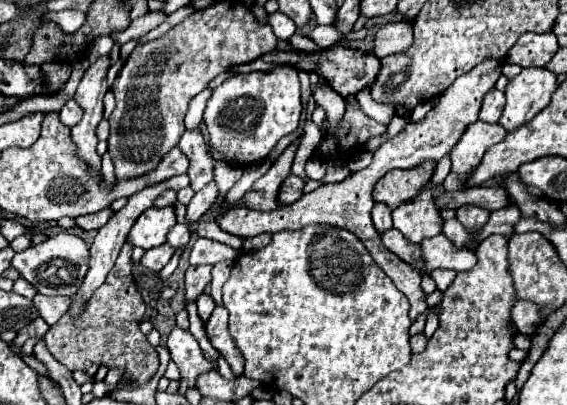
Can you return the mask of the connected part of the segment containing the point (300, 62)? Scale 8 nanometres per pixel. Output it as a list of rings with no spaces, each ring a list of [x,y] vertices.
[[[330,47],[322,53],[310,53],[310,55],[302,55],[302,53],[284,53],[284,51],[272,51],[272,53],[266,53],[262,57],[258,57],[256,61],[252,63],[246,63],[246,65],[240,65],[240,67],[234,67],[234,71],[238,73],[248,73],[248,71],[266,71],[270,69],[272,65],[280,65],[280,63],[286,63],[286,65],[292,65],[296,69],[304,69],[304,71],[316,71],[318,75],[324,75],[326,81],[330,83],[330,87],[346,97],[346,95],[356,95],[362,87],[366,85],[372,85],[374,83],[374,77],[380,69],[380,59],[374,55],[374,53],[364,53],[364,51],[356,51],[356,49],[350,49],[350,47]]]

